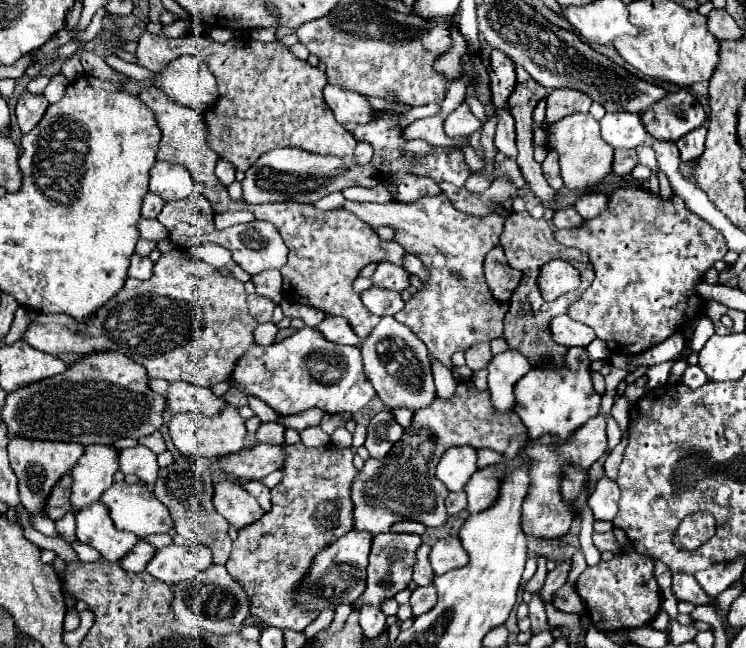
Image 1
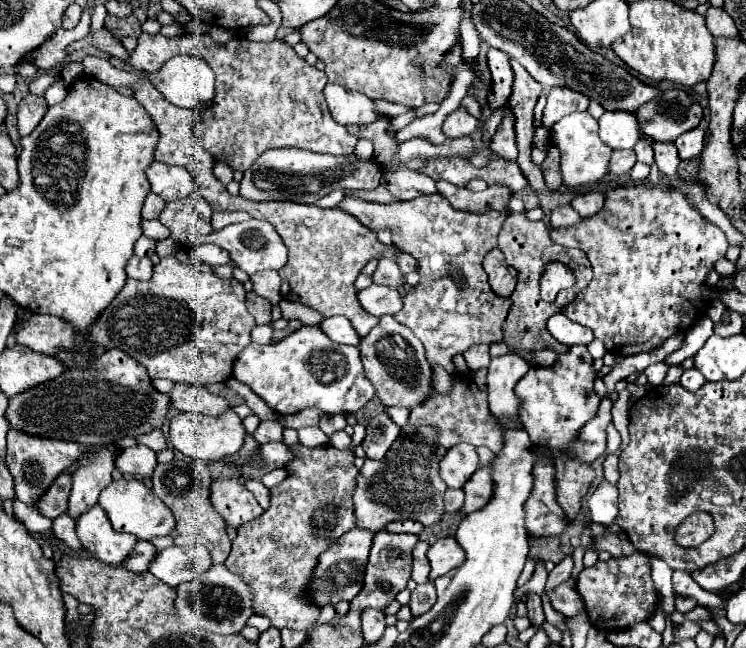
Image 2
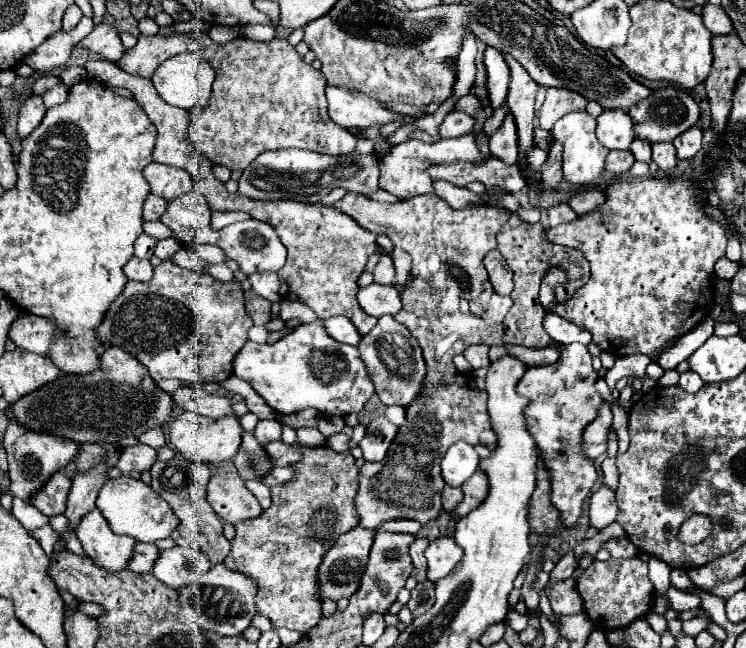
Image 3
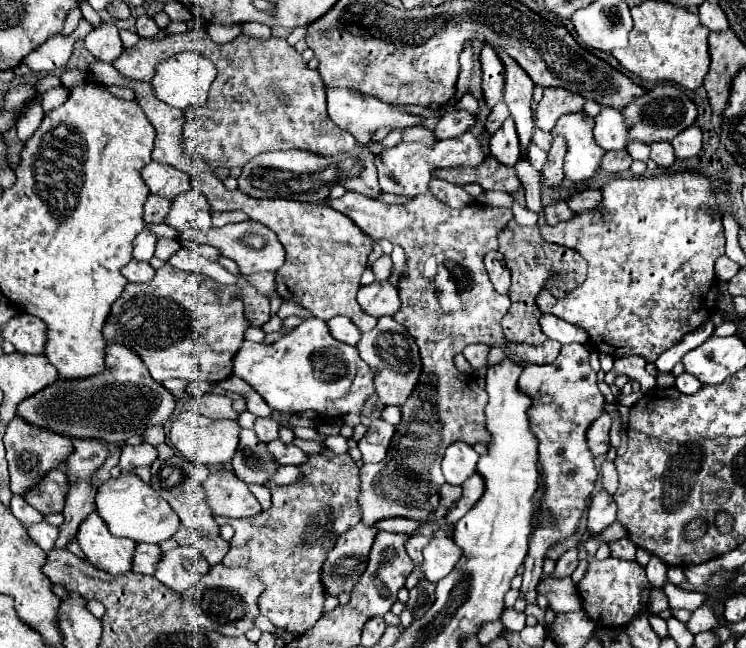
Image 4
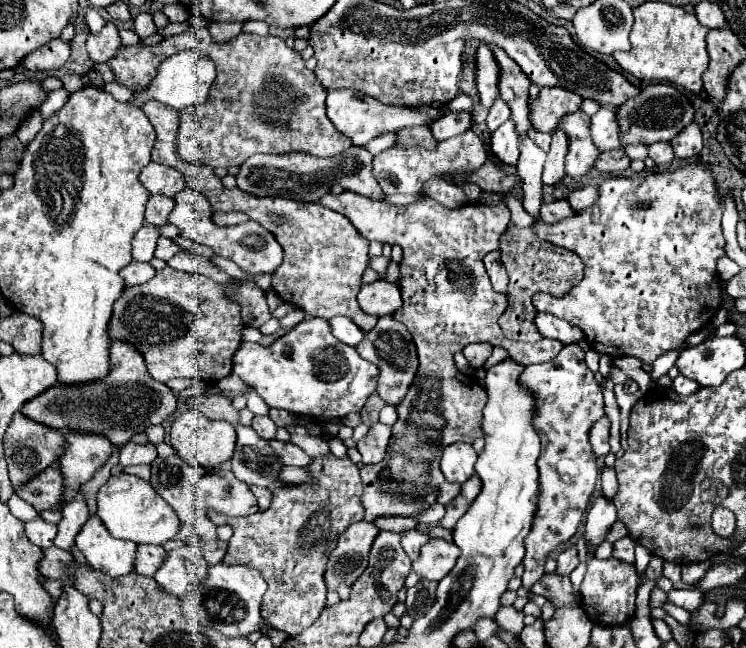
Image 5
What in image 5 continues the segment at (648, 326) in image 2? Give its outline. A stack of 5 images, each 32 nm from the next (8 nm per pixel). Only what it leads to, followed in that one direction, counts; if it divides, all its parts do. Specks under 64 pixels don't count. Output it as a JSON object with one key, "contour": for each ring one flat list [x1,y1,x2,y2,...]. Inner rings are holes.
{"contour":[[686,164,666,170,668,172,652,172,634,178,608,178,598,186,596,204,550,226,542,220,532,224,532,230,542,240,576,252,584,260,582,282,578,282,562,298,542,292,532,296,534,308,578,326,590,348,598,354,606,354,610,358,634,356,644,364,652,364,658,356,682,348,686,338,702,330,720,308,722,286,716,262,726,254,726,242,720,226,722,202,714,174,708,164]]}

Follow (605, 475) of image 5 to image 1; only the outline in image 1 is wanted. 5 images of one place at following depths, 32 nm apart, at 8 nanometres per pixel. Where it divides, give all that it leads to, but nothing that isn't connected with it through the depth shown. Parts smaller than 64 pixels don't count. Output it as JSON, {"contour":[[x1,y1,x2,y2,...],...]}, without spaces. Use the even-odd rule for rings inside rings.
{"contour":[[622,438,622,442,608,454,608,458,604,462,604,472,606,472,606,476,610,480,616,480,616,476,618,476,618,466,620,466,620,460,622,460,622,454,624,454,626,444,628,444,628,440]]}

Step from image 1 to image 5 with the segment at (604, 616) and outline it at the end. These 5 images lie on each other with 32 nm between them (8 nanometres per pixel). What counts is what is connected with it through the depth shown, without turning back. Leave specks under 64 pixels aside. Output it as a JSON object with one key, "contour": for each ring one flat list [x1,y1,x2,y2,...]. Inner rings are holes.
{"contour":[[590,558,588,572,580,588,582,608,594,618,596,624,606,624,606,626,624,624,634,616,636,586,638,586,638,576,632,564,624,564,622,560,616,558,608,558,608,560]]}

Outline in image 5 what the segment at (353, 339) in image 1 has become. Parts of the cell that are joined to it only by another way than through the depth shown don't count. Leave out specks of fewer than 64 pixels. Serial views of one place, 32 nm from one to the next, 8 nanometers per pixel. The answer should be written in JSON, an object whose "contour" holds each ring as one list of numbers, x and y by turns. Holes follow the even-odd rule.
{"contour":[[344,316,332,318,330,326,332,326,334,336,338,336,338,340,344,342,344,344,348,344,348,346,358,346,358,342,364,336,364,332,350,318,344,318]]}

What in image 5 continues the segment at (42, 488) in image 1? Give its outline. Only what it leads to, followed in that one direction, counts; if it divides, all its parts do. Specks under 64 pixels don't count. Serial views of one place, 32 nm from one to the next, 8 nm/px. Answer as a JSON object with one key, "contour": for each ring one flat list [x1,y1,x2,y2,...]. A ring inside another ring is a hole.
{"contour":[[16,412,4,432,2,444,4,444,4,458,8,462,10,482,12,482,12,486,18,486,18,484,28,482,32,476,42,472,44,468,56,464,56,456,64,448,64,438,62,438,60,430,54,430,50,426,34,422,32,418,24,416,22,412]]}

